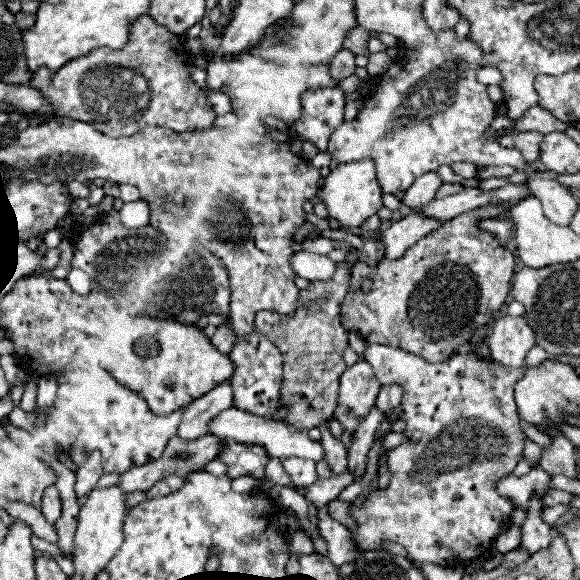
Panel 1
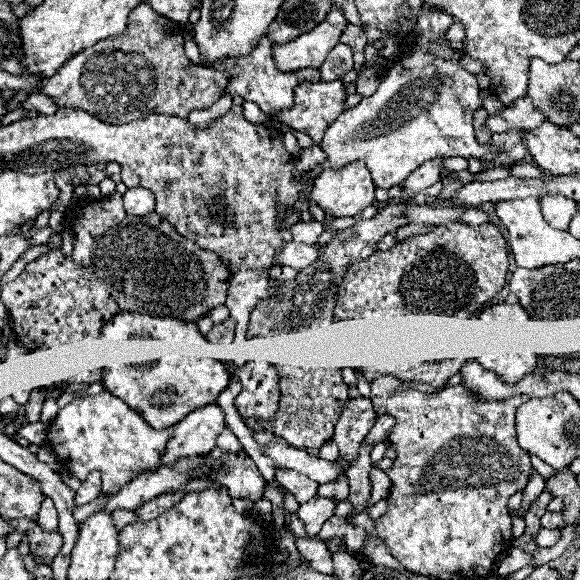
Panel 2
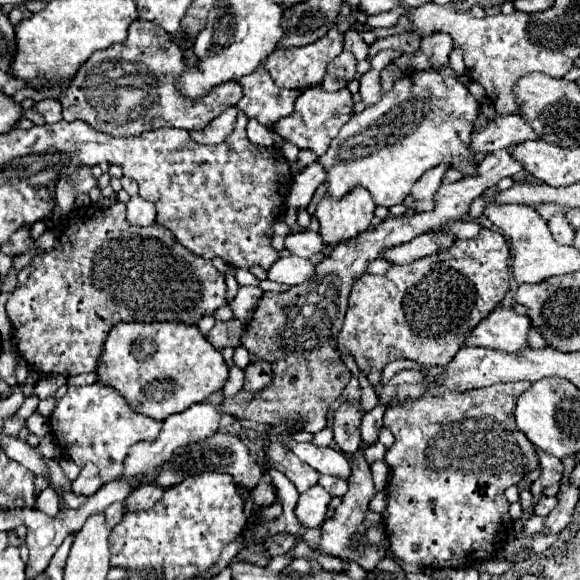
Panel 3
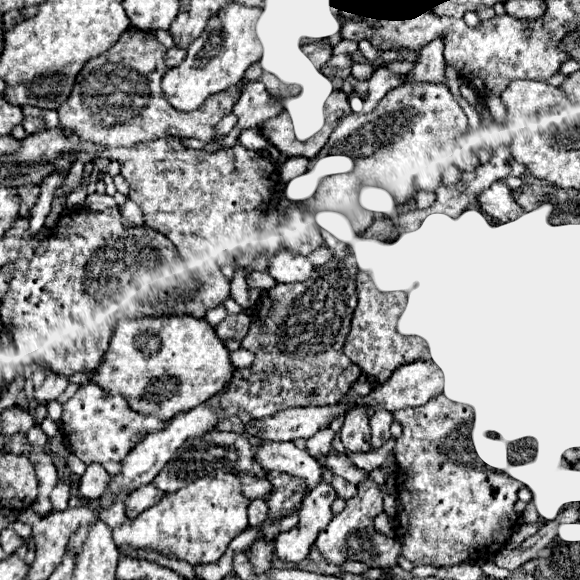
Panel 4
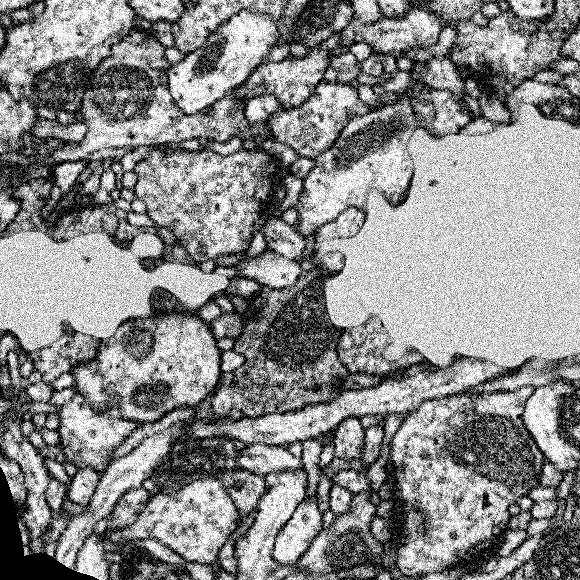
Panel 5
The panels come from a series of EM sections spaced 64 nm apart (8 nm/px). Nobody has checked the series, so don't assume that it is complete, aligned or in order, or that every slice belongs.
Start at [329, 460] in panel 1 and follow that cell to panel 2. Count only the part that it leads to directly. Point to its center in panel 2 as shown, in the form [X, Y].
[338, 490]

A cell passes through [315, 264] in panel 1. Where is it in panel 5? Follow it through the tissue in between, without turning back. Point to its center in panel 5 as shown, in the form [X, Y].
[272, 270]

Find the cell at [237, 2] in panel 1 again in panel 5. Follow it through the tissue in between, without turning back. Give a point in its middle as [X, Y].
[224, 62]

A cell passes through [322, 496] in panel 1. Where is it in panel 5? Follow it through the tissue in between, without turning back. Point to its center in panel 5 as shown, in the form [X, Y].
[304, 525]

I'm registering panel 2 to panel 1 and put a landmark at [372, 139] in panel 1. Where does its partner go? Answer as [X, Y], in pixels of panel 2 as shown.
[366, 132]

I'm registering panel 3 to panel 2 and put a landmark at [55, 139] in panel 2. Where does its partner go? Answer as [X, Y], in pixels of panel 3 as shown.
[56, 146]

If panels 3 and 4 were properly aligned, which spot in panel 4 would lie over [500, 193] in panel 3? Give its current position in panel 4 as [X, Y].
[507, 190]

